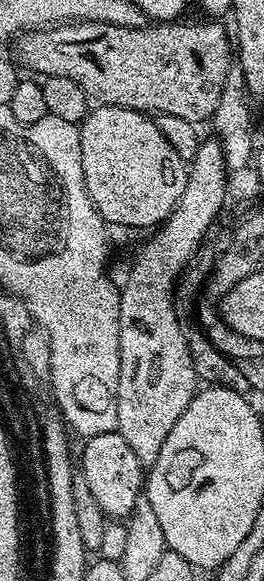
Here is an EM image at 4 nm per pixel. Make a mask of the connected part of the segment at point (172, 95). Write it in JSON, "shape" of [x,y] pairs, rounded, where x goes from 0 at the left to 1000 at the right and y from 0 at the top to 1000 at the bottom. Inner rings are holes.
{"shape":[[[814,33],[773,34],[773,43],[678,43],[693,40],[545,40],[527,46],[458,46],[394,36],[277,34],[250,40],[208,40],[170,50],[121,50],[68,65],[76,114],[106,112],[133,126],[163,126],[167,134],[242,133],[277,136],[292,150],[307,150],[348,176],[375,181],[439,181],[462,188],[523,188],[530,194],[598,198],[670,198],[682,205],[716,205],[716,212],[750,217],[765,208],[795,210],[822,191],[822,170],[837,170],[837,150],[852,150],[852,136],[883,115],[883,71],[867,50]]]}

